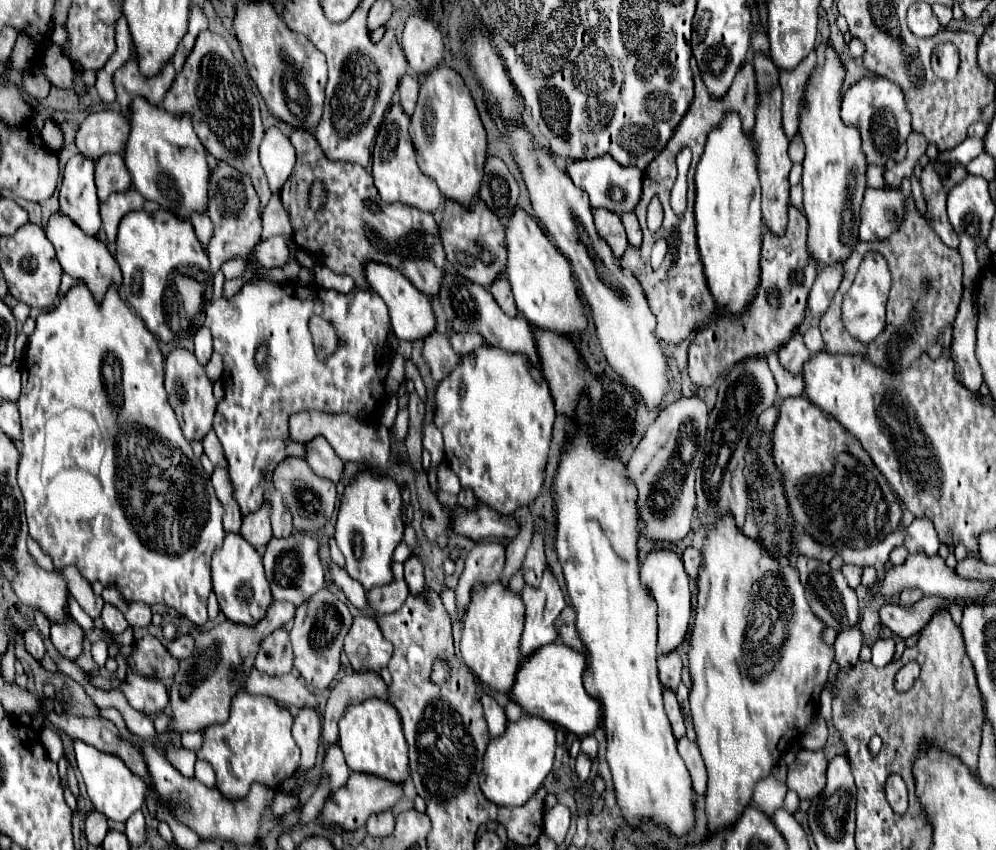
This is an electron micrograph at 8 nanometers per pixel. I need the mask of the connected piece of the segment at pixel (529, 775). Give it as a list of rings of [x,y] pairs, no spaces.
[[[523,714],[518,723],[508,723],[502,737],[488,743],[484,753],[484,769],[478,777],[482,793],[496,805],[520,807],[524,805],[542,785],[552,769],[556,753],[556,725]]]

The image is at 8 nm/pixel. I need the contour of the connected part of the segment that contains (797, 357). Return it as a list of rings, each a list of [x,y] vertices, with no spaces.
[[[794,333],[792,339],[778,349],[778,359],[780,359],[780,365],[788,373],[792,373],[792,375],[802,373],[802,367],[810,359],[810,353],[808,353],[808,349],[806,349],[806,345],[798,333]]]

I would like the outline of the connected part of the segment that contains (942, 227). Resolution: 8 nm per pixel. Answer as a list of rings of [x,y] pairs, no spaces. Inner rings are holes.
[[[929,163],[926,169],[922,171],[922,191],[928,203],[928,211],[926,211],[926,219],[930,223],[930,227],[940,235],[940,239],[948,245],[958,249],[960,239],[956,235],[956,231],[952,229],[947,215],[947,197],[948,187],[952,187],[952,183],[960,183],[968,175],[964,165],[956,165],[950,171],[948,179],[940,179],[939,175],[934,169],[933,163]]]

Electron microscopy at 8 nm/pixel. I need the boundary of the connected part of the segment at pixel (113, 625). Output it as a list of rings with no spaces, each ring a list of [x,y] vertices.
[[[104,603],[102,621],[104,621],[104,625],[106,625],[114,635],[118,635],[118,633],[122,633],[122,631],[128,629],[128,621],[124,619],[124,615],[122,615],[114,605],[110,605],[110,603]]]

